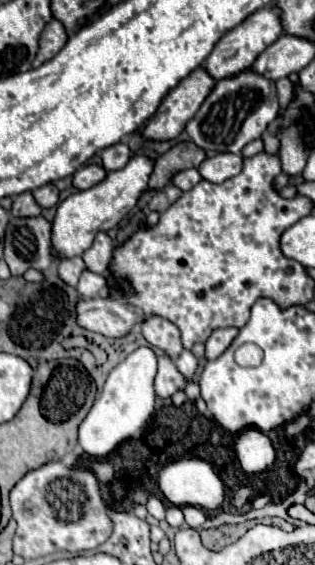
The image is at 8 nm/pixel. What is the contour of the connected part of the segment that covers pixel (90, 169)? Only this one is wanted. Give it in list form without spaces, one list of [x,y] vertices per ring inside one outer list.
[[[85,165],[73,175],[73,185],[77,189],[89,189],[97,183],[101,183],[107,177],[107,171],[99,165]]]

